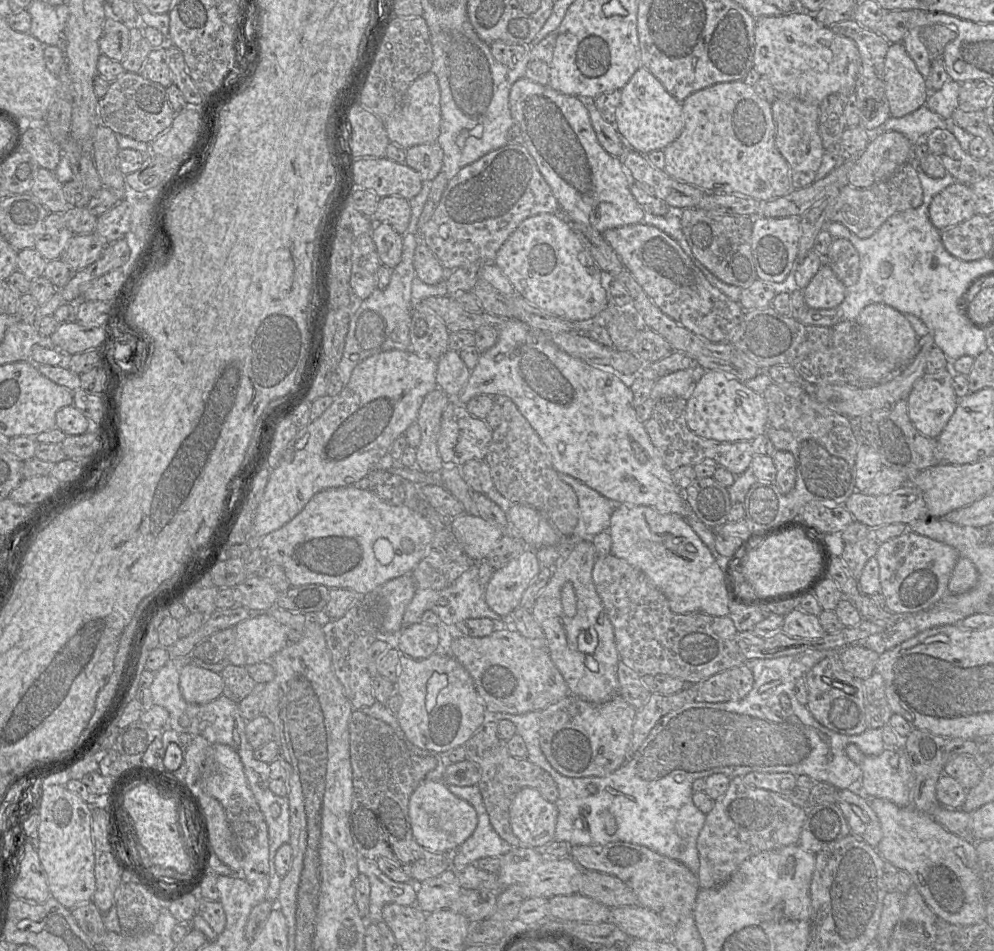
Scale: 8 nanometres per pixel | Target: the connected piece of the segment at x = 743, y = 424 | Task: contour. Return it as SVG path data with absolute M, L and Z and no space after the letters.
M706 370L686 397L686 422L697 436L718 442L749 441L766 432L767 405L762 394L722 371Z

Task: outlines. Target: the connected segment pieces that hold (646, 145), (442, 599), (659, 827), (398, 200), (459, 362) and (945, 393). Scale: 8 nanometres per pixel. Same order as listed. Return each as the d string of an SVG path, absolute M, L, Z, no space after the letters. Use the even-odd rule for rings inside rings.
M640 66L621 89L614 126L627 147L644 156L655 150L664 150L683 131L682 103L669 94L650 71Z
M475 563L460 577L458 577L449 587L443 590L419 590L417 589L413 599L407 606L403 615L403 627L420 621L422 614L431 610L434 612L443 626L457 625L466 619L490 618L498 625L505 624L508 618L502 618L493 612L485 600L485 586L481 585L478 578L479 564ZM450 609L455 610L455 614L450 615Z
M840 650L808 651L774 659L746 661L754 682L744 698L717 703L695 700L670 711L658 720L636 752L606 776L568 777L559 773L540 747L540 711L487 713L487 719L513 722L516 733L525 741L526 758L547 771L556 782L558 816L555 840L566 841L570 846L631 842L678 860L697 875L699 855L696 841L706 814L692 801L694 780L705 779L712 774L725 774L731 779L749 772L789 772L796 777L806 775L815 782L826 782L843 790L853 782L861 781L862 777L860 766L845 752L848 744L855 744L866 756L878 756L885 749L882 728L867 729L858 735L836 733L817 722L795 696L797 679L804 677L824 658L837 657ZM783 694L791 701L789 710L783 709L780 704ZM675 776L682 776L683 781L676 782ZM603 811L609 811L616 820L613 834L605 830Z
M401 196L380 197L373 217L373 227L376 223L388 222L400 235L407 233L411 216L409 200Z
M448 349L438 360L435 373L437 387L456 398L468 382L471 370L455 350Z
M940 369L935 373L925 373L913 386L907 398L908 415L915 428L923 435L937 438L954 413L958 397L953 388L954 372Z

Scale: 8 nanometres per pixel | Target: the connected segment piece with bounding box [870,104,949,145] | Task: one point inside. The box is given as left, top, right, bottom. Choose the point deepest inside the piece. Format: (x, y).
(916, 125)

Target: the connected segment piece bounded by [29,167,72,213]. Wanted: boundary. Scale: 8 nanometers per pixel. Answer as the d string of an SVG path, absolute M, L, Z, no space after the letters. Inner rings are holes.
M39 168L30 192L50 213L64 213L72 206L66 200L63 184L58 181L54 172Z

